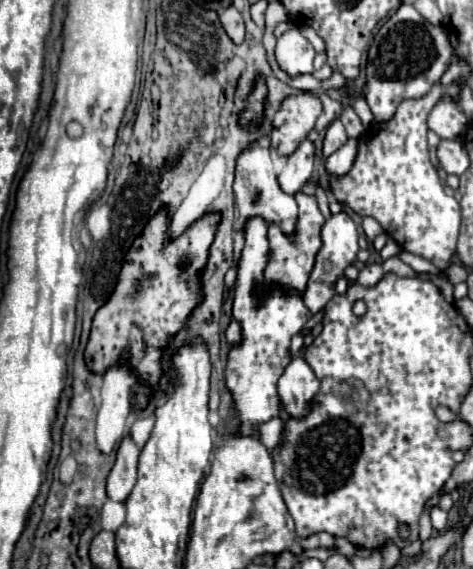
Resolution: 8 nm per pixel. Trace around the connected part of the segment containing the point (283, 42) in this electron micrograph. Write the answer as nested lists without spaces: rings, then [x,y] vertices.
[[[291,28],[277,38],[275,60],[279,68],[287,72],[291,78],[301,74],[313,74],[315,72],[313,58],[315,58],[315,50],[311,42],[299,32],[299,28]]]

